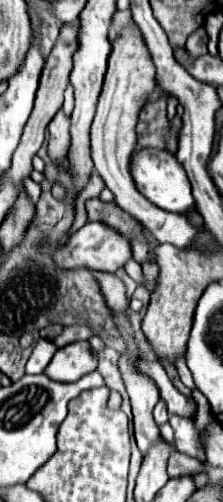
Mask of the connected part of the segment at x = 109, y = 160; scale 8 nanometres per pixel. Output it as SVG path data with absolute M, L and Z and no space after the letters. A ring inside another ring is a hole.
M130 25L122 31L122 35L112 41L112 55L108 59L108 71L104 77L104 87L98 101L98 111L92 123L92 161L106 187L114 193L116 205L136 217L156 239L158 243L172 243L178 249L192 247L198 235L198 229L190 225L184 215L168 213L158 209L154 203L144 199L138 193L134 179L130 175L130 155L136 147L136 123L138 113L146 103L146 97L154 91L154 65L150 63L150 55L146 51L146 43L136 25Z

